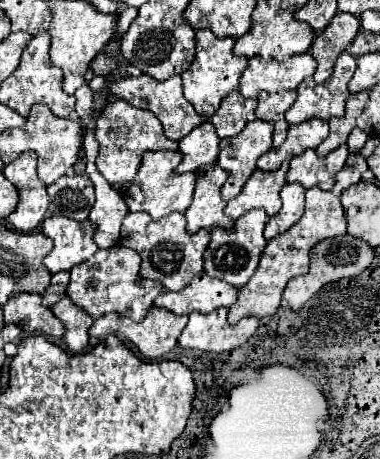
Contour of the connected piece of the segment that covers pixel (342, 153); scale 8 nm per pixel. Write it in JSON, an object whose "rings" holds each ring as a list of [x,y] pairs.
{"rings":[[[340,145],[328,157],[318,157],[312,149],[296,155],[290,161],[288,183],[300,183],[304,189],[308,187],[324,187],[330,189],[334,185],[334,175],[344,167],[348,157],[348,147]]]}

